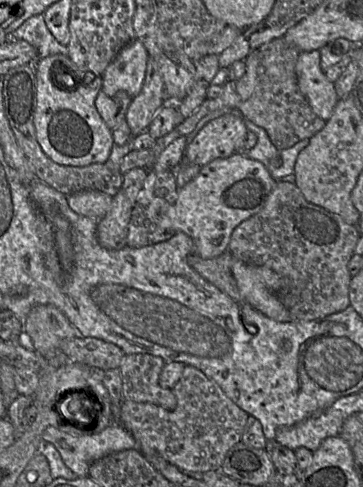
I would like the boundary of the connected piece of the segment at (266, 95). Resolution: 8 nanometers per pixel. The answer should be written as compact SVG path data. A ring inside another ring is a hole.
M283 37L261 45L244 60L245 74L237 81L227 80L224 83L221 96L205 99L190 117L185 118L166 135L157 138L151 147L129 152L122 159L119 171L124 174L133 168L151 168L160 153L172 141L190 134L204 116L222 108L236 109L244 120L264 129L277 149L288 149L303 139L310 139L325 126L326 121L313 112L298 87L295 67L299 53L300 51L289 45Z

